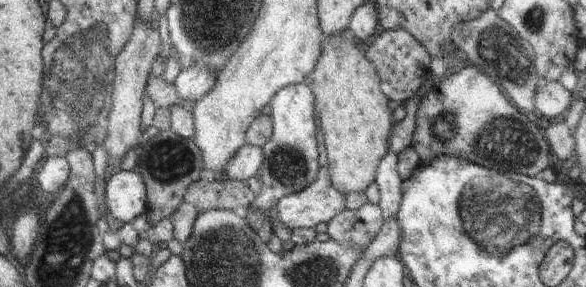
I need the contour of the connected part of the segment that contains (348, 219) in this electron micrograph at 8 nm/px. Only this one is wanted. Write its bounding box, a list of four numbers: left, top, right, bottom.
[327,202,384,250]

